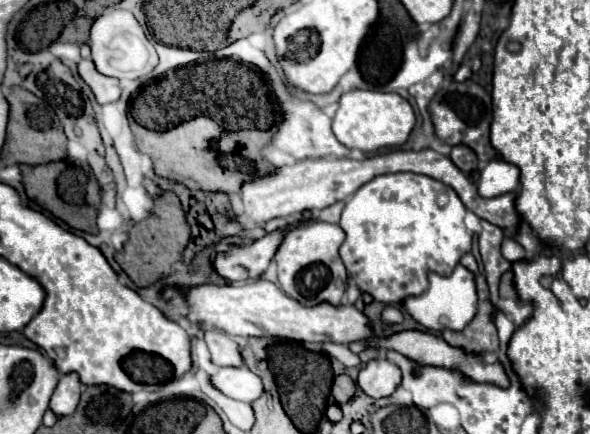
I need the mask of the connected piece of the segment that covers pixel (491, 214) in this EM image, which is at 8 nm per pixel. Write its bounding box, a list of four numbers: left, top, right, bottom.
[230,150,522,228]

